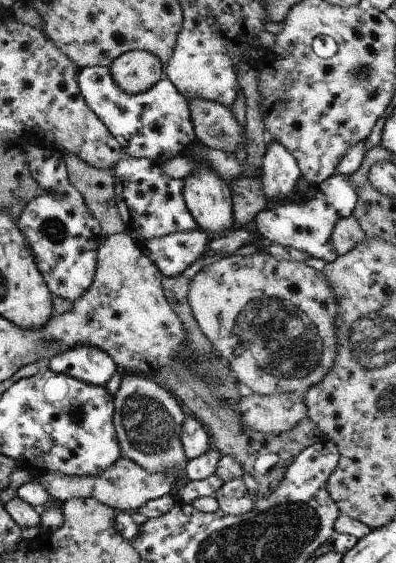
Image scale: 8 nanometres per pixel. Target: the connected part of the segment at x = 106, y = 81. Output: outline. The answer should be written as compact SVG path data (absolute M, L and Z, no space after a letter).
M85 67L77 74L77 86L80 86L85 102L96 111L109 132L120 142L126 156L161 162L189 153L189 149L197 142L189 103L165 76L147 92L127 94L117 86L109 67Z

